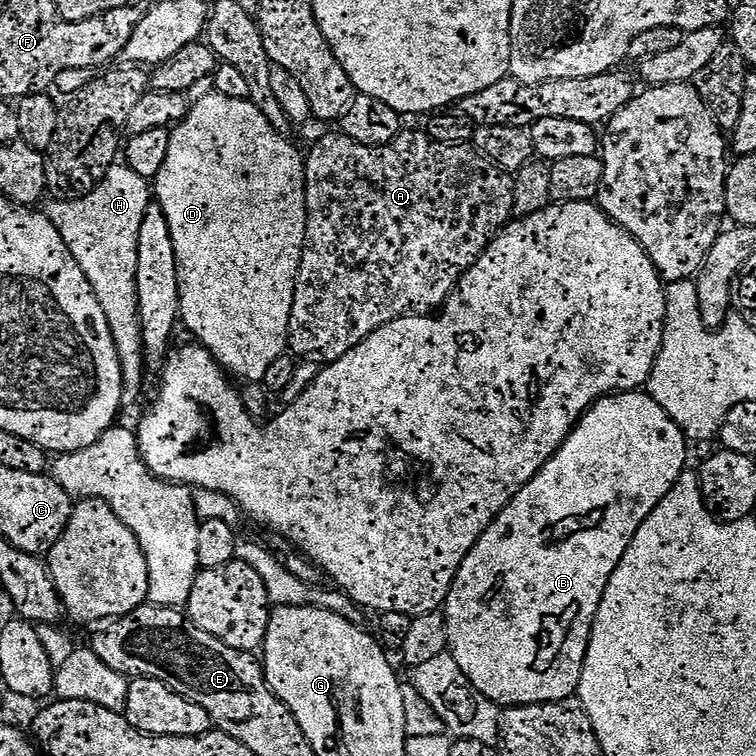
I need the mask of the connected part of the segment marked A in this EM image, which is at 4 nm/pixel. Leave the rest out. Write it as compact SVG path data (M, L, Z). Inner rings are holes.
M401 131L397 140L383 144L377 148L371 148L365 144L359 144L343 134L336 136L324 136L312 149L304 160L304 201L308 211L306 222L306 238L304 239L304 253L300 263L302 271L296 279L296 293L294 294L294 306L292 307L292 327L290 329L290 352L297 358L315 358L320 362L334 362L342 358L354 346L358 346L371 332L378 330L384 324L396 320L399 316L406 316L417 311L420 304L420 296L424 300L440 300L453 291L458 280L458 271L452 264L440 264L440 255L448 248L448 239L456 240L464 232L467 224L475 220L488 220L492 216L491 208L500 212L509 207L512 199L514 180L511 175L504 176L505 169L497 166L487 156L476 152L472 146L465 144L443 144L435 141L423 131Z

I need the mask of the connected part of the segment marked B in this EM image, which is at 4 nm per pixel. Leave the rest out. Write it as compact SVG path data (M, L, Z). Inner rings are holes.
M637 390L634 392L618 392L610 396L604 396L596 401L587 412L580 418L579 424L572 429L572 433L564 439L564 445L551 456L546 462L546 466L542 466L542 470L537 476L528 483L523 490L512 499L504 509L496 515L496 520L487 528L478 538L478 542L470 550L470 554L466 554L466 558L462 562L462 566L458 570L458 574L452 579L452 586L448 589L448 599L444 601L442 609L445 621L448 623L450 655L456 659L458 666L466 674L466 678L470 678L470 682L477 690L485 696L486 699L492 700L497 706L515 706L518 704L545 704L546 702L554 702L555 700L566 700L577 695L580 679L582 678L582 670L584 662L588 658L588 643L592 637L592 627L596 621L598 614L598 606L604 597L604 591L608 585L608 580L614 574L614 570L618 566L620 559L624 557L624 552L628 548L628 541L631 540L633 534L638 530L638 526L642 526L642 522L646 522L646 518L656 509L658 502L662 502L662 498L666 498L666 494L678 482L678 478L686 471L684 464L688 460L689 441L686 439L684 431L678 427L675 422L666 414L666 410L662 410L662 406L658 406L658 402L654 402L654 398L648 395L647 391Z

